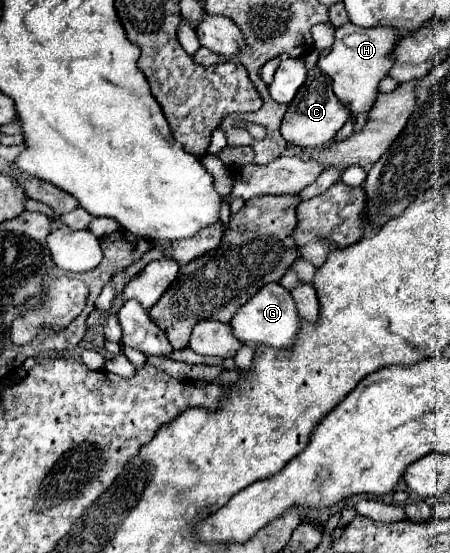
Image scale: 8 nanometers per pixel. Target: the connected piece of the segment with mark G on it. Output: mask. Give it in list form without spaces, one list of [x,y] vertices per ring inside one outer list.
[[[266,284],[254,298],[250,298],[244,306],[238,308],[236,316],[232,316],[230,320],[230,330],[236,340],[252,348],[256,348],[258,344],[266,344],[276,350],[294,348],[300,334],[300,316],[296,312],[290,290],[280,284]]]

